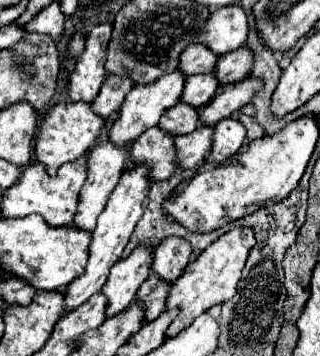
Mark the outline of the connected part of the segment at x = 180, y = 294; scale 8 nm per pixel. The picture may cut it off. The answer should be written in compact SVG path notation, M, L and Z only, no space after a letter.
M237 227L221 235L213 245L209 245L195 261L191 261L183 275L171 283L171 291L167 297L165 309L179 309L179 315L167 329L167 337L175 337L179 331L189 327L201 313L209 307L225 303L237 291L237 283L241 279L241 271L247 261L247 253L255 245L255 235L249 227Z

